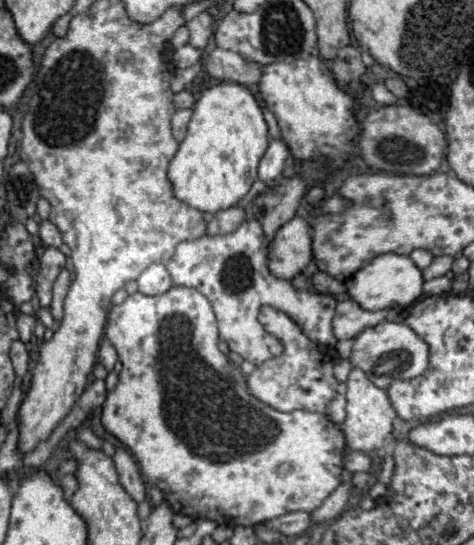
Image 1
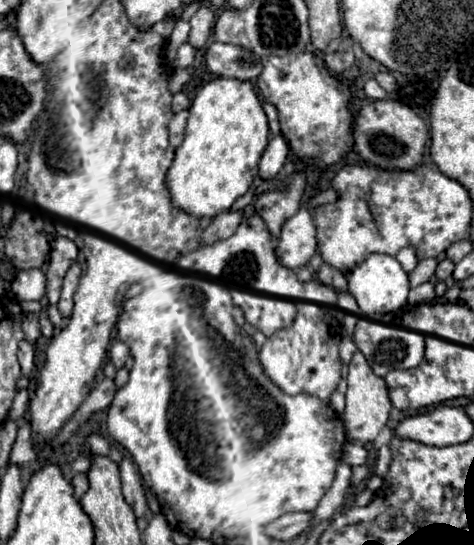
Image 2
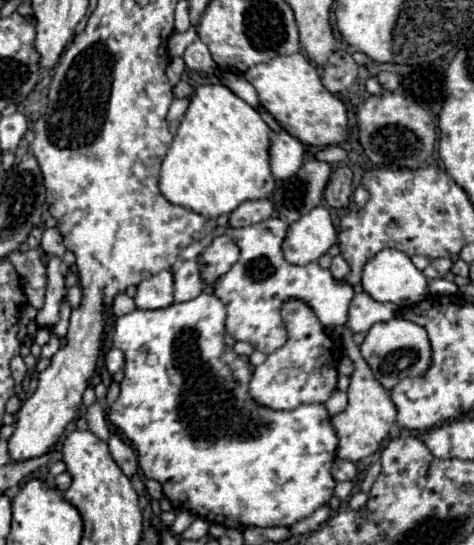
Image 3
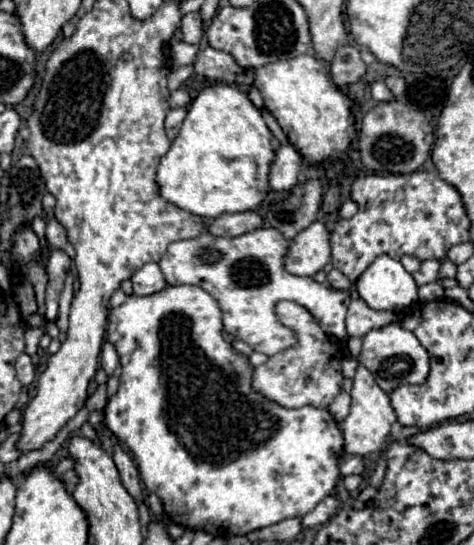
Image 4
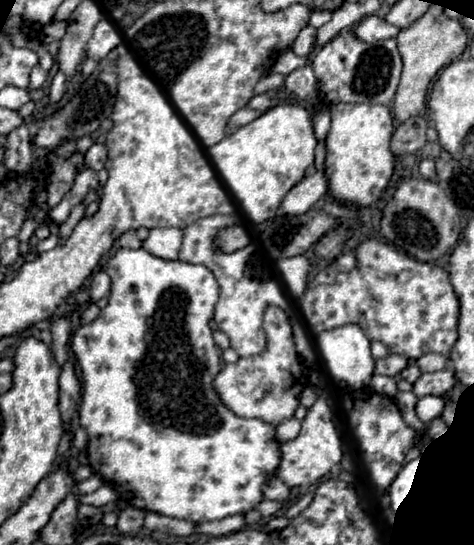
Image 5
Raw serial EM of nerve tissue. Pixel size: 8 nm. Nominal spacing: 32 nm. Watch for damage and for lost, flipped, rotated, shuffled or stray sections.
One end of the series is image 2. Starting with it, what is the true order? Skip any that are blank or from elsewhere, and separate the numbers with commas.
2, 1, 4, 5, 3

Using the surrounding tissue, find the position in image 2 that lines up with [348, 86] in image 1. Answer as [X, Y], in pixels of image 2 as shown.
[340, 79]

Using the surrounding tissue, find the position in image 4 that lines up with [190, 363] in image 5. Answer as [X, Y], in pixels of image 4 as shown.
[217, 381]

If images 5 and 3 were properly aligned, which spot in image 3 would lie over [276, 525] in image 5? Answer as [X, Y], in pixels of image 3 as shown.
[359, 502]

